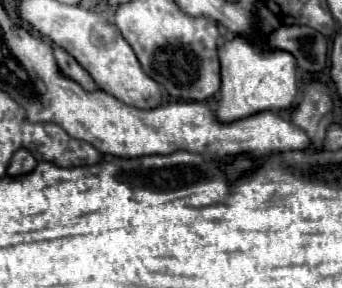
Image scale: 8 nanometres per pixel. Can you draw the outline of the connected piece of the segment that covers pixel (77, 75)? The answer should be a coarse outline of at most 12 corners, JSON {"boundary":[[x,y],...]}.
{"boundary":[[53,47],[57,67],[85,91],[97,85],[69,53]]}

